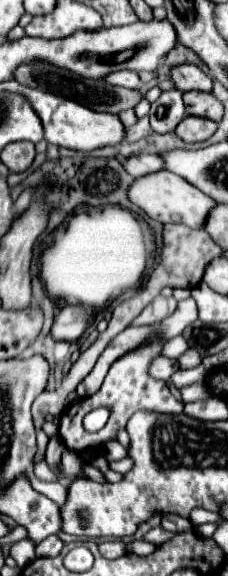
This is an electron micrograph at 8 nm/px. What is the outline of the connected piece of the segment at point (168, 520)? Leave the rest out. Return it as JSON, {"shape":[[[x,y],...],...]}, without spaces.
{"shape":[[[164,514],[162,516],[162,526],[174,534],[184,534],[184,532],[190,532],[192,530],[192,524],[188,518],[182,518],[182,516],[176,516],[176,514]]]}

